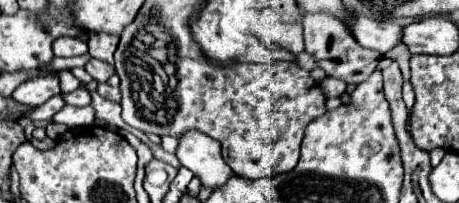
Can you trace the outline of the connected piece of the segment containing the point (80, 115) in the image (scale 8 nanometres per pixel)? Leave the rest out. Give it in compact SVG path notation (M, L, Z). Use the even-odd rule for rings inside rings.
M66 105L62 111L58 111L52 119L54 123L62 123L62 125L68 125L70 129L72 127L93 127L95 121L95 111L91 106L87 107L72 107L72 105Z

